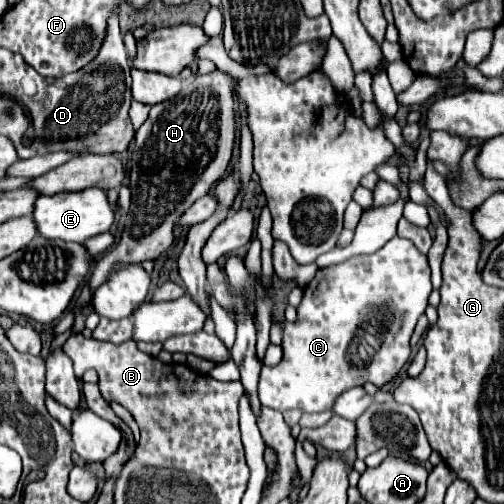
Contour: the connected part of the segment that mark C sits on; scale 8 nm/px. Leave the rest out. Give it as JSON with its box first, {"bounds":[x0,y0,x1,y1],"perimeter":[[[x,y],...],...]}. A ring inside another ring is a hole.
{"bounds":[258,236,432,412],"perimeter":[[[394,236],[388,240],[380,250],[374,254],[366,256],[352,256],[346,262],[340,262],[336,266],[328,266],[316,272],[316,276],[310,280],[310,284],[304,286],[304,296],[300,306],[296,308],[298,316],[294,322],[279,320],[273,316],[272,323],[282,324],[282,350],[284,358],[278,366],[270,367],[263,365],[260,372],[260,382],[258,382],[258,398],[264,406],[278,408],[280,412],[288,408],[300,408],[302,412],[324,412],[330,410],[334,400],[354,388],[362,386],[366,382],[372,382],[374,386],[384,386],[390,382],[400,368],[408,362],[410,358],[410,336],[414,332],[414,326],[418,318],[424,314],[428,306],[428,296],[432,292],[432,282],[430,282],[430,266],[424,254],[418,252],[418,248],[400,236]],[[372,310],[384,310],[388,318],[388,328],[382,330],[382,344],[378,344],[374,350],[358,350],[358,330],[360,324],[366,320],[368,312]]]}

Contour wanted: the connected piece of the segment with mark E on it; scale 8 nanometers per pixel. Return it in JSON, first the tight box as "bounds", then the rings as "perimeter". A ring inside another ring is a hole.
{"bounds":[32,188,114,244],"perimeter":[[[86,188],[80,192],[60,192],[54,196],[40,196],[34,202],[32,218],[34,218],[34,224],[42,238],[84,244],[88,238],[110,230],[110,226],[114,222],[114,212],[108,204],[104,190]]]}

